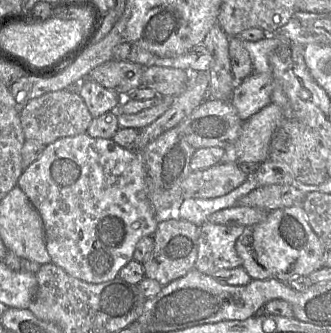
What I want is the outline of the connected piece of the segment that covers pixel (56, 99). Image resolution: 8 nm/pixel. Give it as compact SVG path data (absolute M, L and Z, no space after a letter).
M64 89L32 99L21 111L20 120L26 140L37 140L47 146L54 141L86 133L93 117L76 89Z

